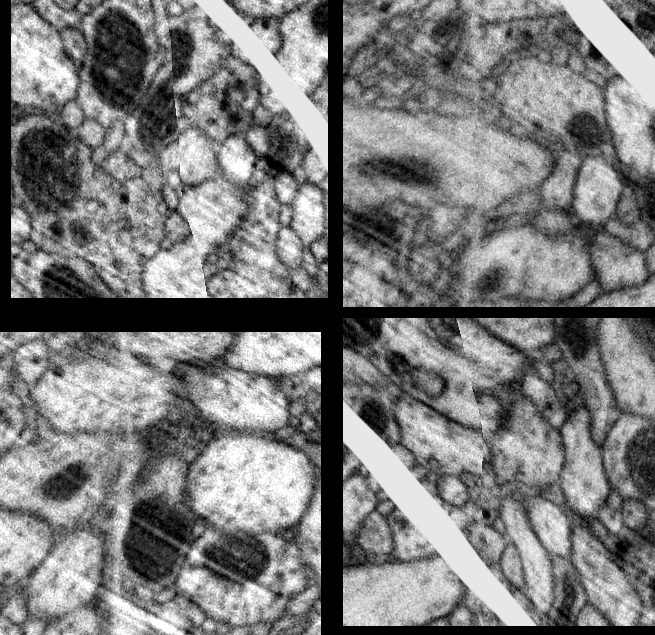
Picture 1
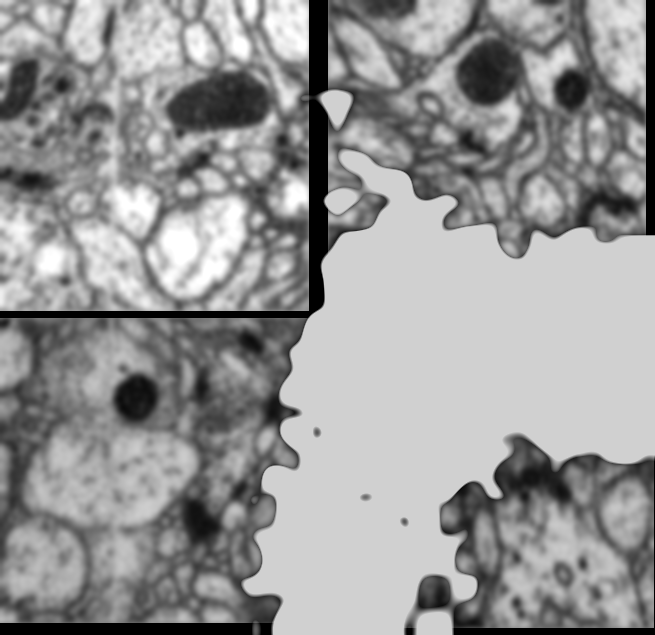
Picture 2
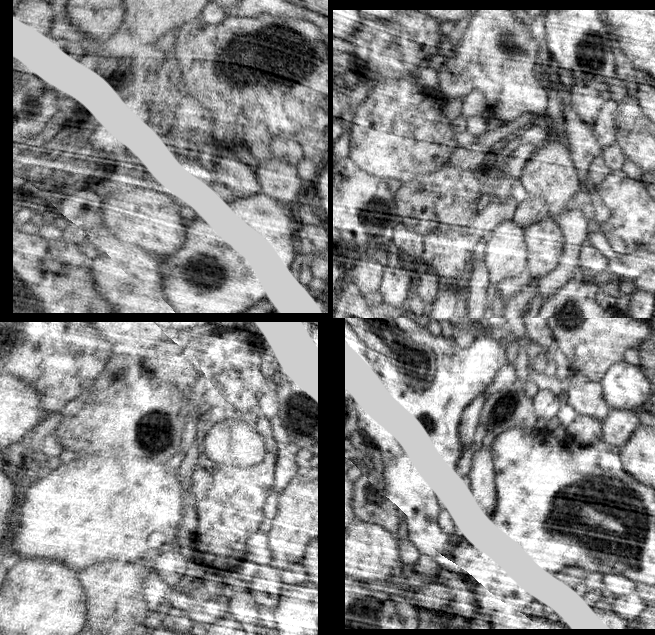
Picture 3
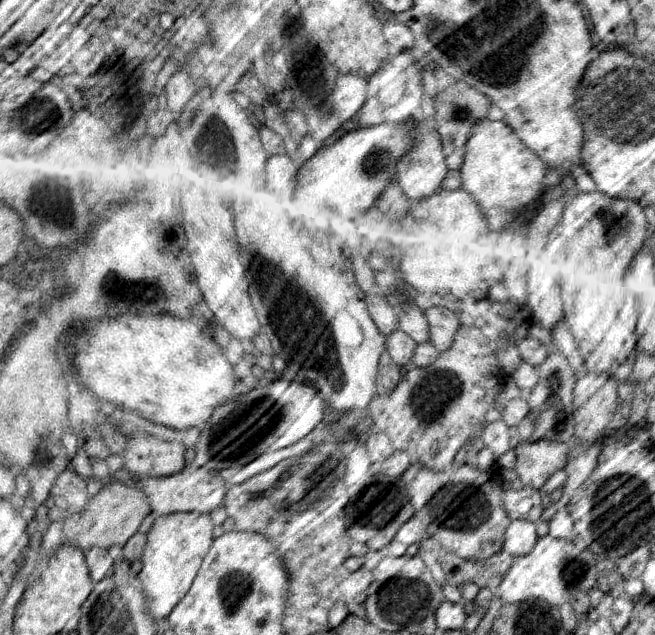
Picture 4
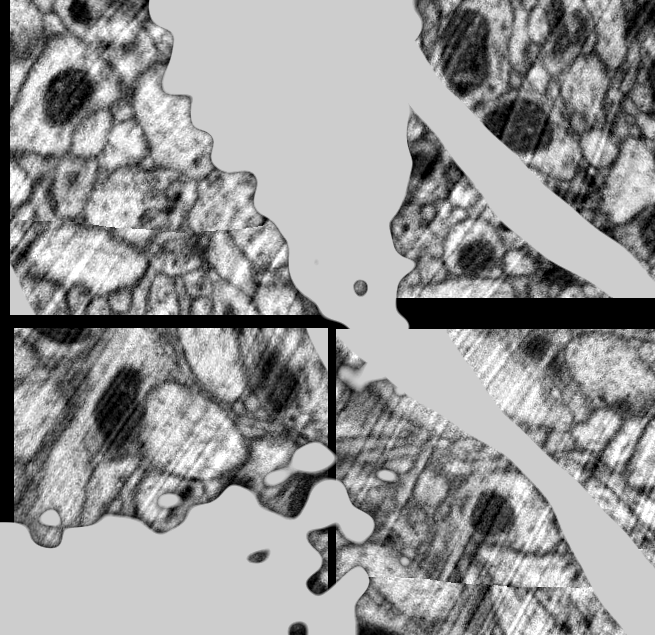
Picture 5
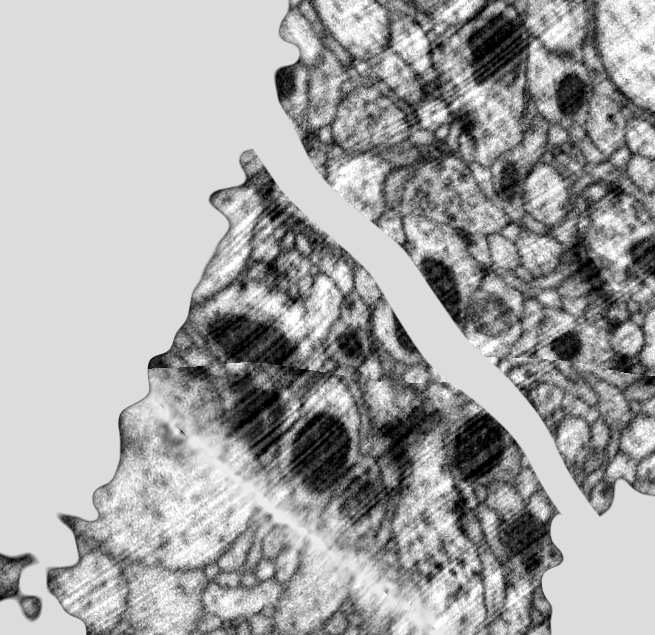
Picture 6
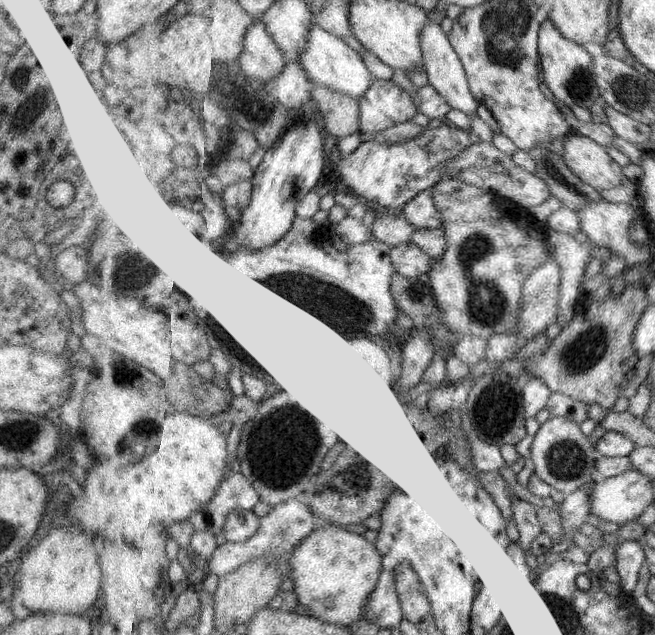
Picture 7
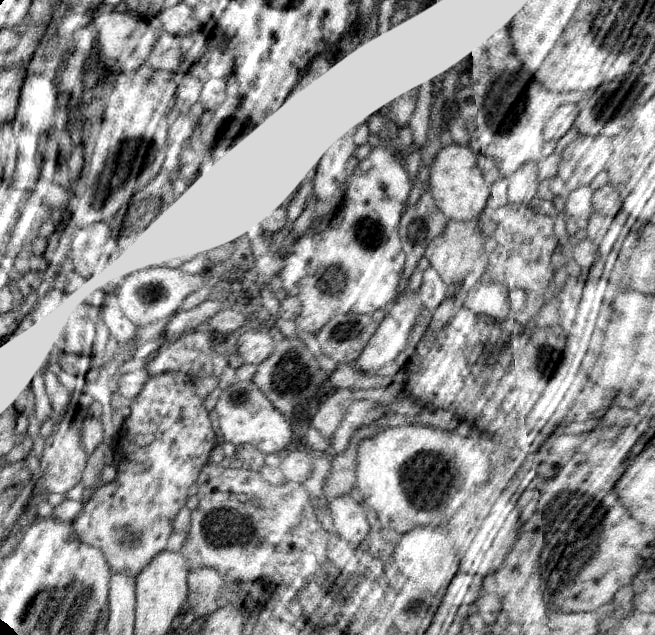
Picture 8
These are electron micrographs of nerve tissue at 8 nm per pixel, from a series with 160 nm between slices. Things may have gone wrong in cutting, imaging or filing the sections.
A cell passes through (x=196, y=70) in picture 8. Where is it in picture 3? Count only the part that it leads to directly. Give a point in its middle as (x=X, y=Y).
(x=590, y=398)

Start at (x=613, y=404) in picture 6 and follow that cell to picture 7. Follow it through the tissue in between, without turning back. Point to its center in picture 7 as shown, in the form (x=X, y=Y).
(x=626, y=422)

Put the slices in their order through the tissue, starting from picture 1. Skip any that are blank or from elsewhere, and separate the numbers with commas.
1, 5, 4, 7, 6, 2, 3, 8

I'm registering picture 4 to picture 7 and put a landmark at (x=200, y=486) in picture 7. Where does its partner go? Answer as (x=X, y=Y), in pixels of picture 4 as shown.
(x=154, y=400)

